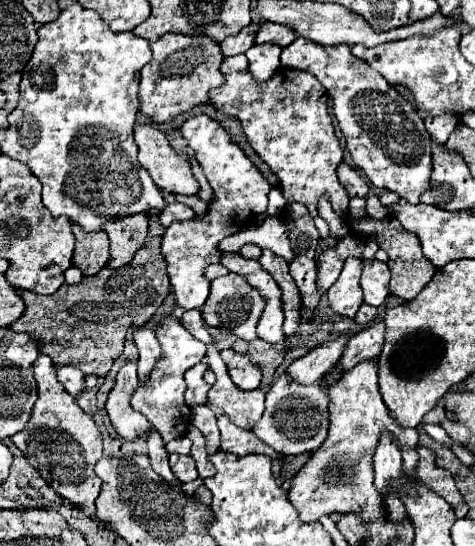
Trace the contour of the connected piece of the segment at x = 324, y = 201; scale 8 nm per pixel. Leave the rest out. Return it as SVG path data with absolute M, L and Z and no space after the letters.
M325 195L319 199L319 215L329 223L331 235L335 235L337 239L341 239L341 237L345 237L345 235L349 233L347 223L331 209L331 201L329 201L329 197L325 197Z

